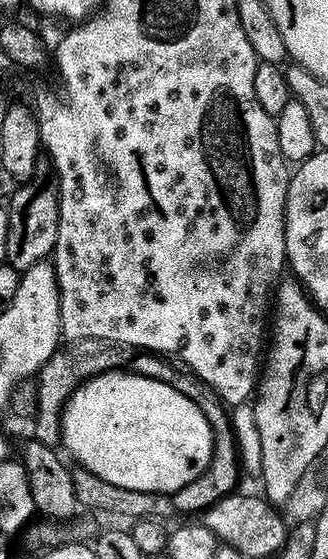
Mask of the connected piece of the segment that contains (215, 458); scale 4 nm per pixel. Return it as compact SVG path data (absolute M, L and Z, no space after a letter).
M200 383L197 403L201 414L205 414L205 422L209 422L209 430L213 434L213 450L209 458L209 466L189 486L181 486L181 490L174 493L175 508L179 512L196 512L202 514L219 500L226 498L239 488L240 459L238 444L235 441L234 428L231 425L231 413L219 399L219 393L208 384Z

